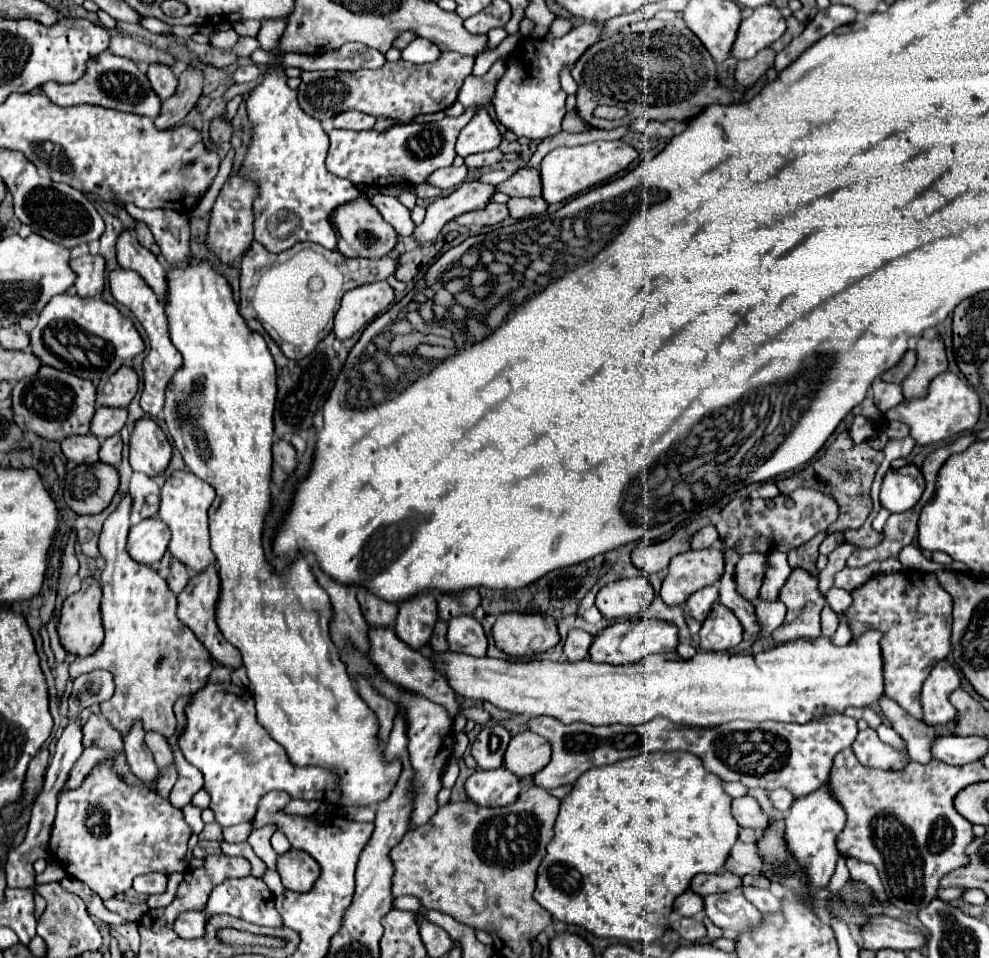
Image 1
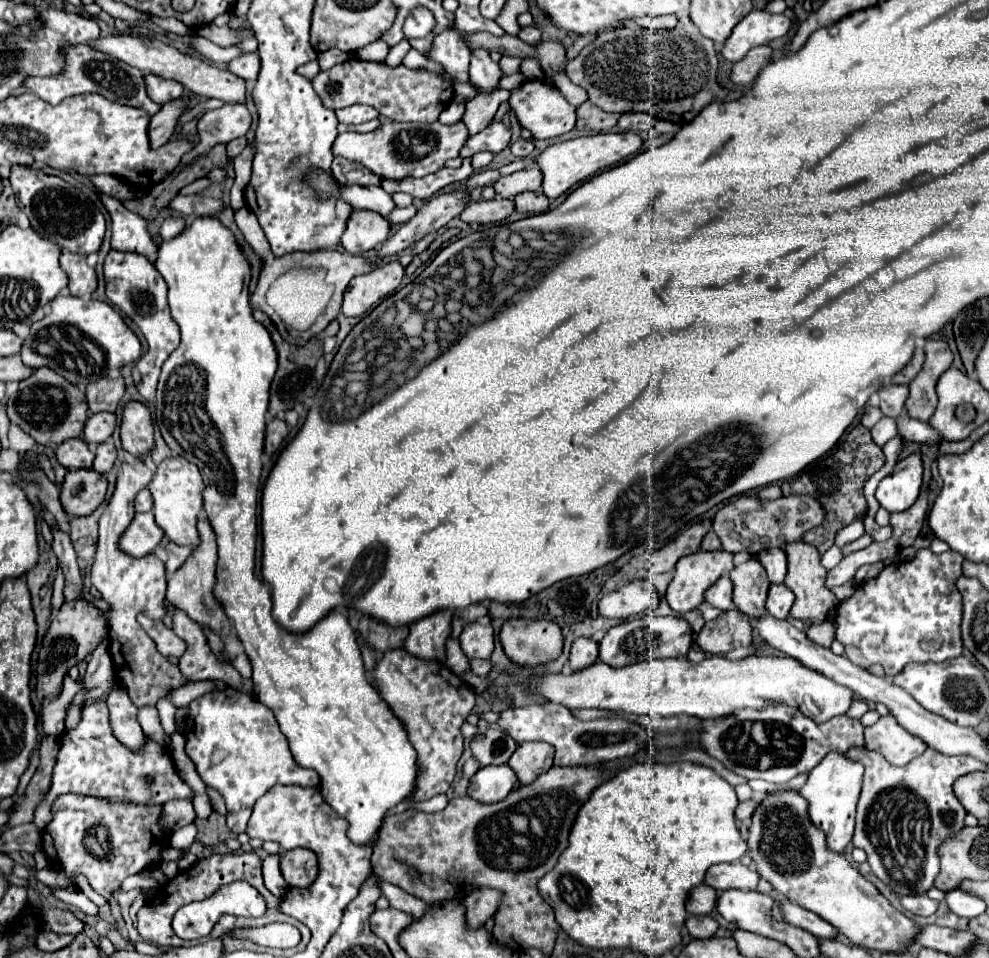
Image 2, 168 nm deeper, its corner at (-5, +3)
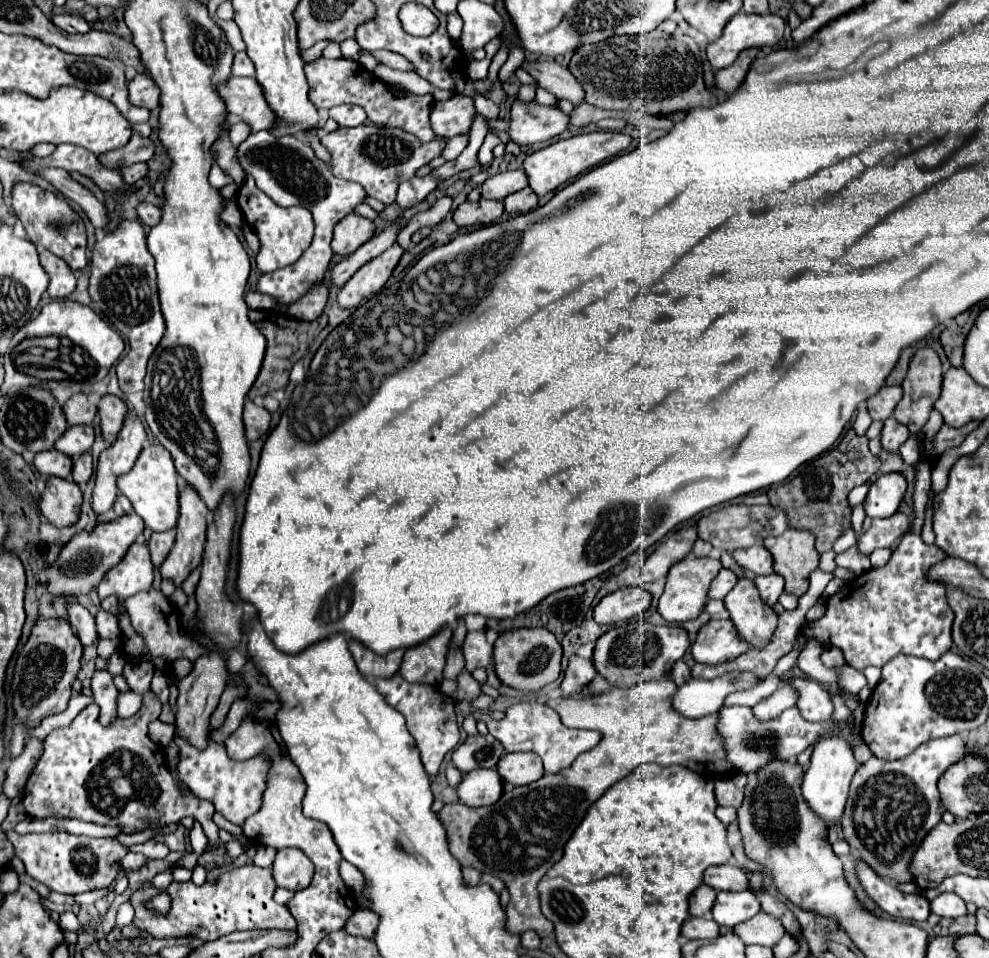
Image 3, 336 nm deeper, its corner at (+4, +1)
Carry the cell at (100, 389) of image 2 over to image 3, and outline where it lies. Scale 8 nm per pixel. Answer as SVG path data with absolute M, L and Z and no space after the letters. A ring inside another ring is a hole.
M84 392L70 396L62 406L62 410L68 426L86 426L94 424L96 420L96 404L92 404Z

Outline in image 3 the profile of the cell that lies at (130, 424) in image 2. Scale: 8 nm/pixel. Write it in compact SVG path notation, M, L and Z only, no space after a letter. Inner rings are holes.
M106 394L98 402L98 416L100 416L100 432L106 444L112 444L116 440L116 434L120 432L120 426L124 422L128 408L118 396Z

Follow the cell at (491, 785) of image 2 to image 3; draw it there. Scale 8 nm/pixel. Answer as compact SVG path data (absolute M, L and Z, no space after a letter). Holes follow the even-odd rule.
M474 770L472 774L466 774L462 782L458 784L458 798L462 804L480 808L480 806L492 806L502 796L502 778L496 770Z

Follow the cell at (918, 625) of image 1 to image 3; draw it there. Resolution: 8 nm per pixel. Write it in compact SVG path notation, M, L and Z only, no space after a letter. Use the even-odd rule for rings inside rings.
M924 460L916 462L916 486L912 494L914 520L910 530L902 536L892 558L882 568L872 568L862 576L848 580L826 604L826 612L820 620L806 622L800 630L800 648L808 640L820 644L830 642L844 652L846 664L863 671L866 666L882 668L898 654L912 654L926 660L936 660L952 646L952 610L946 602L944 586L936 582L924 582L928 566L934 566L946 554L938 546L928 546L920 538L924 524L924 510L930 502L930 474L932 466Z

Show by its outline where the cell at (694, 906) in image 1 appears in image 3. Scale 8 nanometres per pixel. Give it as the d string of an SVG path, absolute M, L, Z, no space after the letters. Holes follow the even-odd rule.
M702 884L690 896L690 916L708 916L716 900L716 890Z

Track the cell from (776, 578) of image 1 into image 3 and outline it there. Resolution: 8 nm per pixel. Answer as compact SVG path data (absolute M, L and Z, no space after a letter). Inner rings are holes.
M750 546L732 552L732 558L744 568L754 574L772 574L772 554L764 546Z

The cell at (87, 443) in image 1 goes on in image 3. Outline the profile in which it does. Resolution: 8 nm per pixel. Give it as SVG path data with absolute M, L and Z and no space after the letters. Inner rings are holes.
M54 448L48 452L36 454L34 456L34 468L42 476L58 476L64 480L72 480L72 460Z

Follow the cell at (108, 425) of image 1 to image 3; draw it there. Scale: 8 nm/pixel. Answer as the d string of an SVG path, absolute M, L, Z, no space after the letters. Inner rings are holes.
M74 426L68 428L54 444L54 448L70 458L78 458L88 452L94 444L94 428L92 426Z

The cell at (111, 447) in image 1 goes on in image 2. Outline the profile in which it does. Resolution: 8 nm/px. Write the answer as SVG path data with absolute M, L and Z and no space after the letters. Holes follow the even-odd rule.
M107 440L105 444L97 446L97 456L95 456L93 468L101 474L107 474L113 468L115 460L117 460L117 448L115 448L113 440Z

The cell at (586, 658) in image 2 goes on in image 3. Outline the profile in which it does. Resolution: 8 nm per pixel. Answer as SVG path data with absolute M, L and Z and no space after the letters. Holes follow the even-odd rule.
M572 656L570 662L568 662L568 668L566 668L566 674L564 674L564 680L560 684L562 688L562 696L564 698L572 698L572 696L578 696L584 686L588 686L594 676L596 676L596 668L590 660L584 660L584 658L578 658L578 656Z

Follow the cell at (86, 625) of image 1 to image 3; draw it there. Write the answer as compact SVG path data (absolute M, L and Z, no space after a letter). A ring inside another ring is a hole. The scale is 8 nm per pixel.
M38 620L34 624L28 642L16 658L14 678L10 684L14 714L28 732L34 730L46 716L66 710L72 694L72 682L80 670L80 658L82 644L66 620Z

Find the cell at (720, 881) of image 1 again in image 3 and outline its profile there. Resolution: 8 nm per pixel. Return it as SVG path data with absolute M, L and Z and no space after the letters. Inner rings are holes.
M722 864L722 866L712 866L704 872L704 882L708 886L720 891L744 891L748 886L746 874L732 864Z

